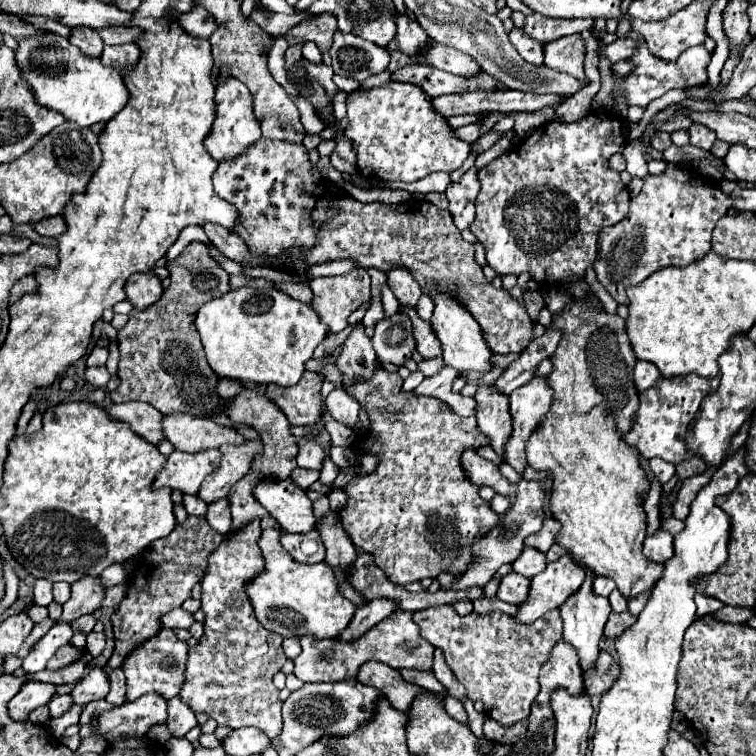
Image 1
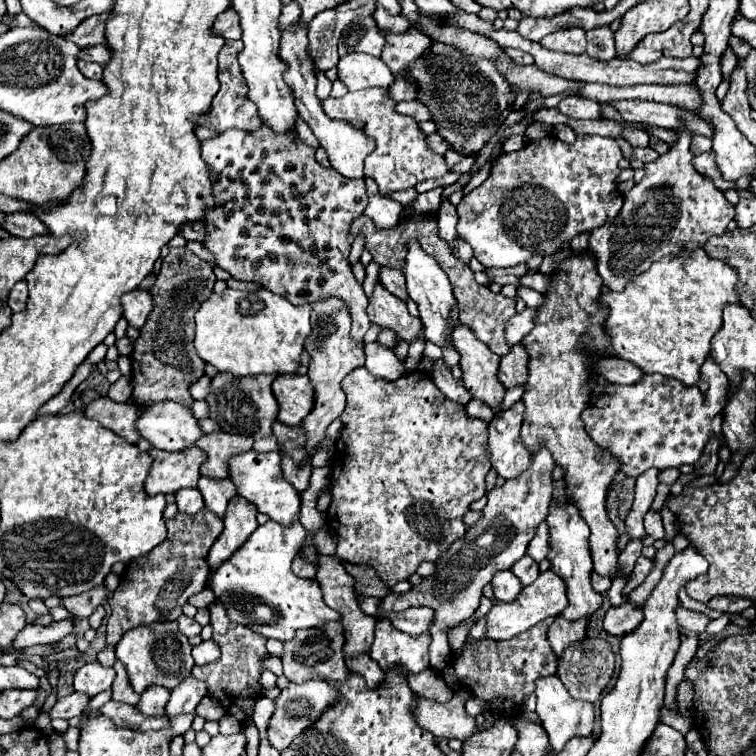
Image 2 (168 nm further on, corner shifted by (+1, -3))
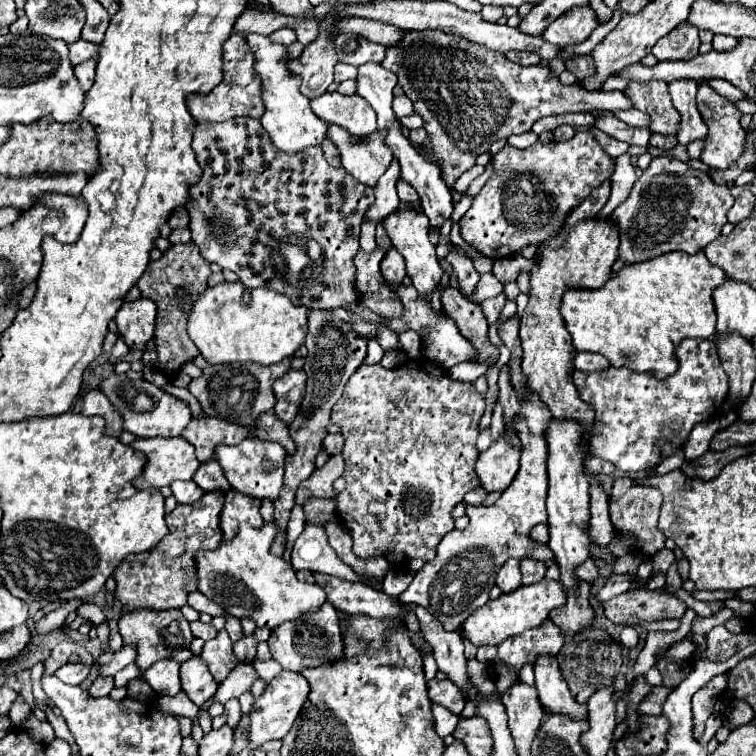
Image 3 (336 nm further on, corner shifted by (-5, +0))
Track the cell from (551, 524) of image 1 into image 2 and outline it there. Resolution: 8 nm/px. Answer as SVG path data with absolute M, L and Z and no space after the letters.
M543 522L543 524L537 528L535 538L529 542L527 554L529 554L533 560L541 562L541 560L549 554L549 548L551 548L551 544L549 544L549 528L547 528L547 524Z

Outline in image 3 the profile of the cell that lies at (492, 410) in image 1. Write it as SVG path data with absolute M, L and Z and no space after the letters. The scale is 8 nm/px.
M449 285L441 291L441 305L445 313L457 323L459 333L479 349L477 361L489 359L489 365L493 365L497 361L499 351L489 343L489 337L487 337L489 325L481 307L465 299L455 287L449 287Z

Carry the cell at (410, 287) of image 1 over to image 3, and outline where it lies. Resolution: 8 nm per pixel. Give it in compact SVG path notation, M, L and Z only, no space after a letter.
M389 249L381 261L381 275L389 281L389 283L399 283L405 277L405 265L403 265L403 257L399 257L399 253L395 249Z

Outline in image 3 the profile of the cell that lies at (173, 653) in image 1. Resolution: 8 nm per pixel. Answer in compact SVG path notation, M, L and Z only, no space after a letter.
M139 609L139 611L123 611L119 619L119 633L123 637L123 643L137 645L137 665L141 671L149 669L155 661L161 659L173 659L177 663L185 663L193 657L189 643L193 639L187 619L181 615L179 609L169 611L151 611L151 609Z

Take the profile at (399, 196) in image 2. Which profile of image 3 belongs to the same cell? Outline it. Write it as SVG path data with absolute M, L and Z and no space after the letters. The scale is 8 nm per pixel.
M393 158L385 175L379 179L379 187L375 187L375 203L367 209L365 217L371 221L381 221L385 215L399 209L399 197L395 189L395 181L400 177L400 165L397 158Z

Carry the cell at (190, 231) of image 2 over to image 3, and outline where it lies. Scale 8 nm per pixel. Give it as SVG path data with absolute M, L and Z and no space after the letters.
M183 207L183 209L175 209L175 213L171 213L171 217L169 217L167 223L169 223L171 229L177 229L177 227L189 227L189 215L187 215L185 207Z

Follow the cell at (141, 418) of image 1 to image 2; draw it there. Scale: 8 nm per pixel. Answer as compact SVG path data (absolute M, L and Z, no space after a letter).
M109 398L93 400L85 410L87 418L101 422L105 428L113 430L117 436L125 438L131 444L137 444L141 438L137 428L135 428L139 414L141 414L141 410L137 406L133 406L129 402L119 404L119 402L113 402Z

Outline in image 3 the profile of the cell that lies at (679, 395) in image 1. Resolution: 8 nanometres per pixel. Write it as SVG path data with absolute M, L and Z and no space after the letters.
M711 339L681 341L679 349L675 349L675 357L679 357L679 369L663 381L653 375L635 373L627 367L610 366L599 373L573 371L579 396L595 409L589 439L589 451L593 457L611 461L615 469L623 473L649 471L657 467L661 459L681 449L691 429L697 423L707 421L722 407L729 385L715 343Z

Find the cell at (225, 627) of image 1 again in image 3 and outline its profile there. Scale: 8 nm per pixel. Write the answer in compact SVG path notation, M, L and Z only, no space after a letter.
M235 489L227 491L225 505L221 511L221 531L223 541L229 541L235 537L235 531L241 523L249 523L253 527L263 525L263 517L259 513L261 501L255 501L253 497L247 497Z

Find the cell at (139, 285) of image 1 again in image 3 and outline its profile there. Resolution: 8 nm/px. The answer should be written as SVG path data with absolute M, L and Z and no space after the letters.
M143 297L121 305L121 309L115 315L115 323L119 337L129 349L145 349L147 341L155 333L155 315L155 303Z

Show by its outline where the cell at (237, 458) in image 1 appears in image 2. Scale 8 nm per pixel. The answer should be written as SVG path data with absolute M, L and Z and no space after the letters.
M221 430L201 436L197 446L207 452L207 462L201 466L201 476L211 480L225 480L229 478L229 458L241 452L249 452L253 448L253 438Z

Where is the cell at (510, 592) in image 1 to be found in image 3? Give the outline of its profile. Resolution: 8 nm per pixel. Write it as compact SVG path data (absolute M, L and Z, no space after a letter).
M505 561L505 565L497 573L497 587L503 593L511 593L513 589L519 589L521 587L519 561Z

